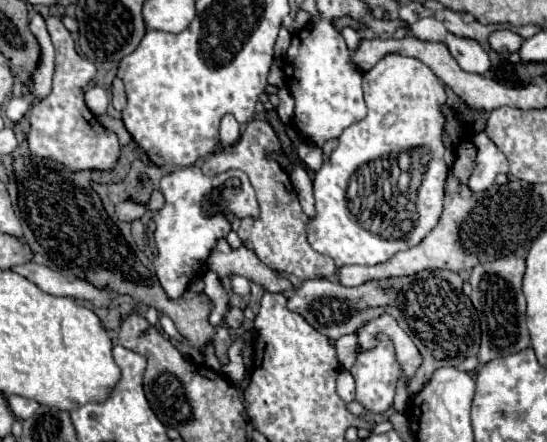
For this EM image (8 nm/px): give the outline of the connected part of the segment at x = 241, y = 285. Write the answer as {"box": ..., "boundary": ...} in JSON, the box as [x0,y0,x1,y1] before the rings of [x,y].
{"box":[231,275,251,297],"boundary":[[[235,275],[235,277],[231,279],[231,289],[233,289],[233,293],[237,293],[237,295],[241,295],[241,297],[249,295],[249,291],[251,291],[249,285],[251,285],[251,283],[249,283],[245,277]]]}

